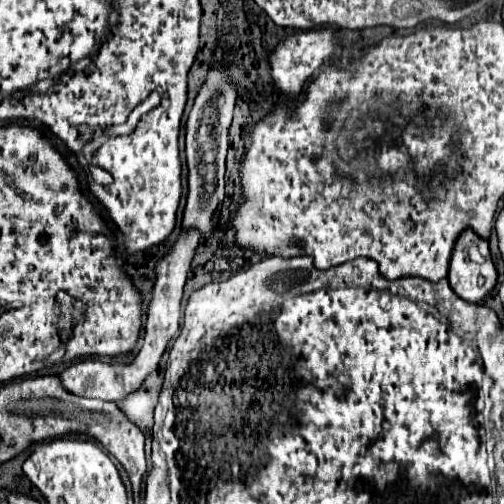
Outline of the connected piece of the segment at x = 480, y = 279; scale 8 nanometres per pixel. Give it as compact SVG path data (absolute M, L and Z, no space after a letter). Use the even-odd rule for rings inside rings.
M471 230L463 232L459 236L459 242L455 244L455 254L453 254L451 270L449 270L447 278L457 296L461 296L465 302L481 304L493 292L493 288L497 284L497 270L495 270L495 264L491 262L487 242L481 240ZM471 244L475 244L479 248L479 252L483 254L483 258L485 258L483 264L475 264L469 258Z

